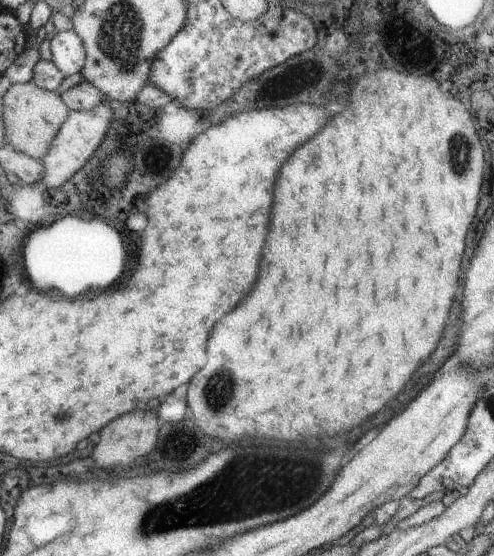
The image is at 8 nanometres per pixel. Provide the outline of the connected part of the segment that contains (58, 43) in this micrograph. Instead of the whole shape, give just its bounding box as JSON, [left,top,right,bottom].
[51,31,86,76]

